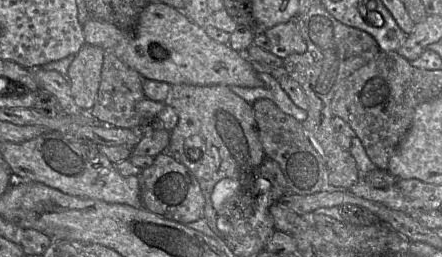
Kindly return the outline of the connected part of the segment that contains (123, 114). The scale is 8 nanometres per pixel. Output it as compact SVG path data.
M104 51L100 86L95 104L90 110L91 115L101 122L101 125L127 129L136 127L142 119L136 112L136 105L145 98L144 80L140 73L127 66L112 52Z

